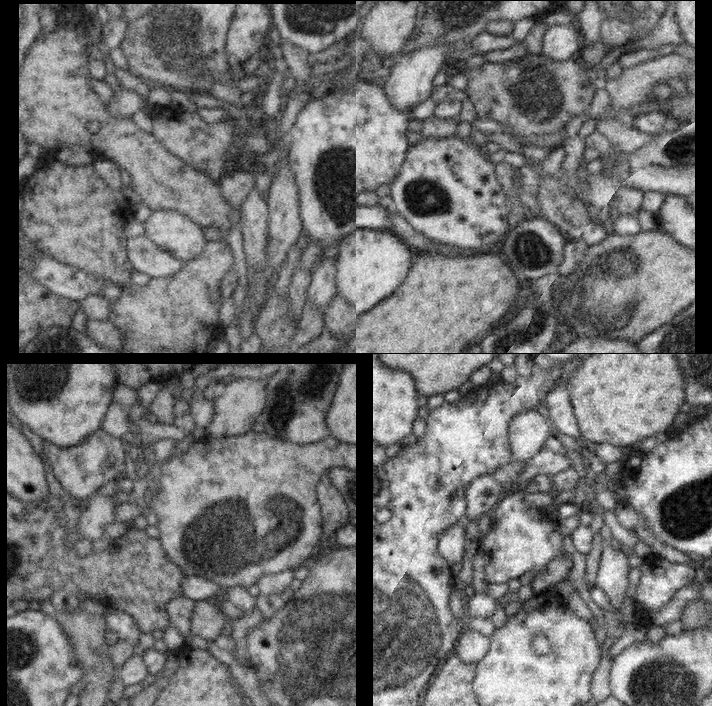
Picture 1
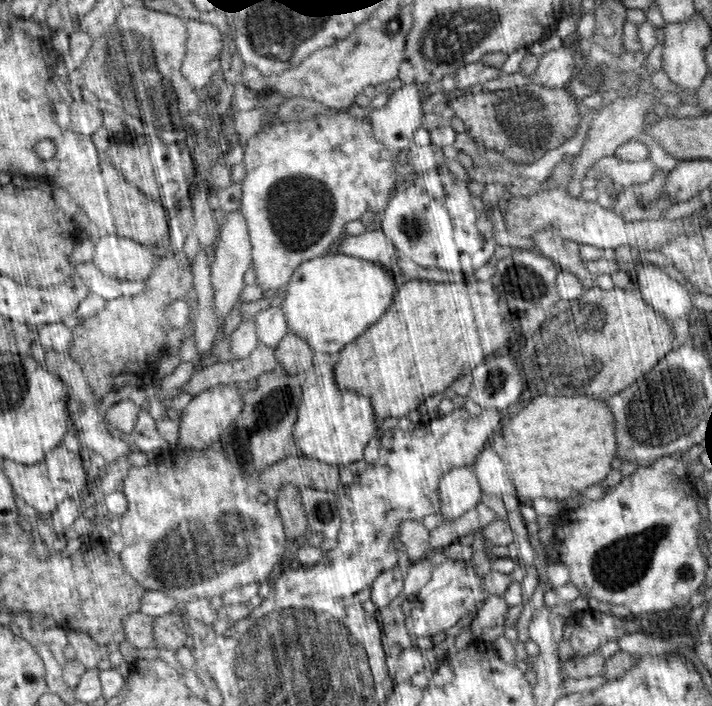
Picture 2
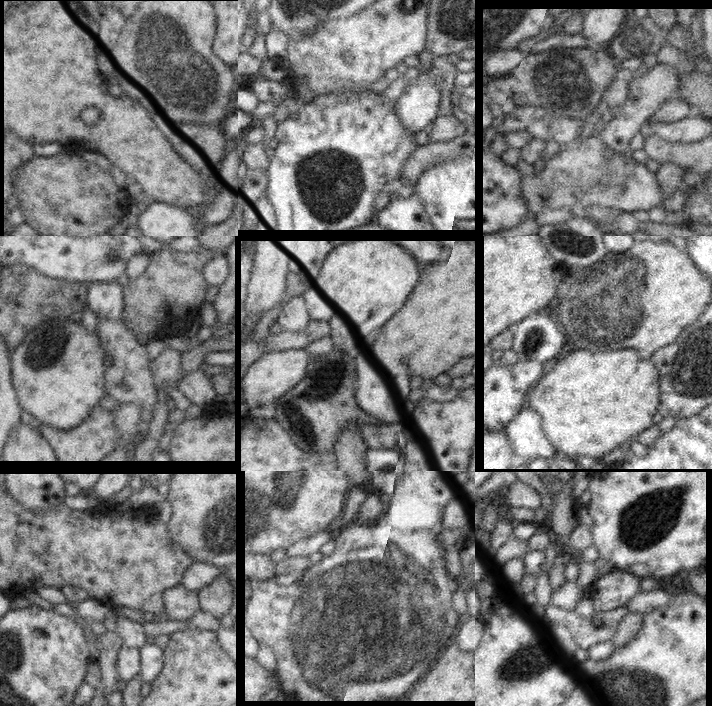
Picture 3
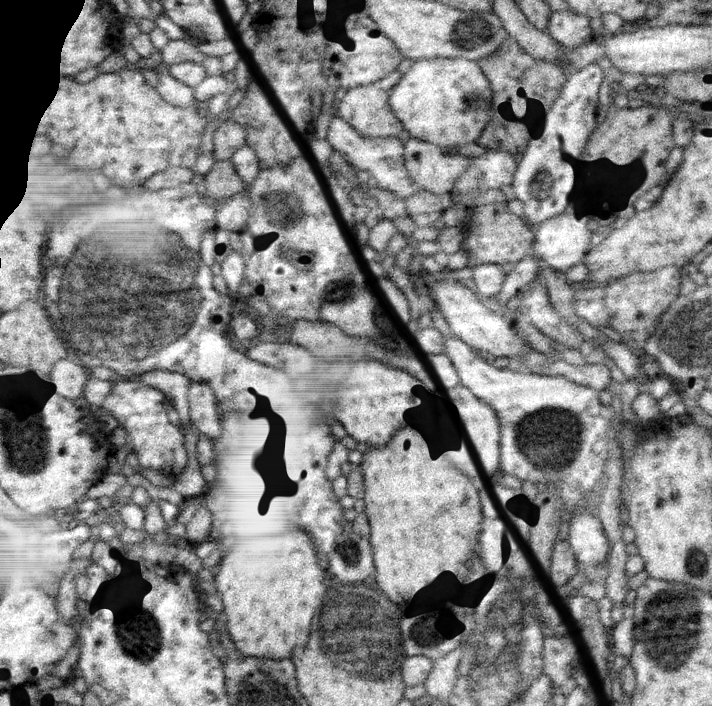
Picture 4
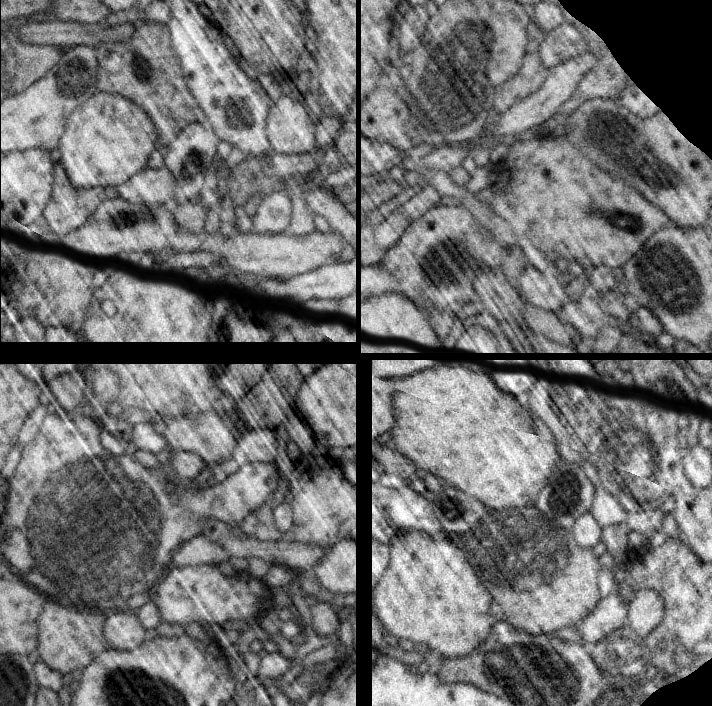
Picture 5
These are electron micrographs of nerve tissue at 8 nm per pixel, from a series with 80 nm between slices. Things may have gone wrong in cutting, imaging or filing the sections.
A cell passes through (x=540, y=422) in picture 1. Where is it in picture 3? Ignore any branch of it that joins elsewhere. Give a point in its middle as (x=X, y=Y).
(x=493, y=458)

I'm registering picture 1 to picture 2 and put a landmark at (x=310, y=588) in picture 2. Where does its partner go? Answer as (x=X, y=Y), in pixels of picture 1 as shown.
(x=350, y=571)

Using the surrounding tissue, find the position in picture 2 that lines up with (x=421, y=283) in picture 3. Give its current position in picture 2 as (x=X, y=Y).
(x=391, y=301)

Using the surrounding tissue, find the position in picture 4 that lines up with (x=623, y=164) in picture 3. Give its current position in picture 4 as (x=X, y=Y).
(x=502, y=695)

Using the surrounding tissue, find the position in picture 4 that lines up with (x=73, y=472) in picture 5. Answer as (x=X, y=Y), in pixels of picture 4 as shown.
(x=163, y=238)

